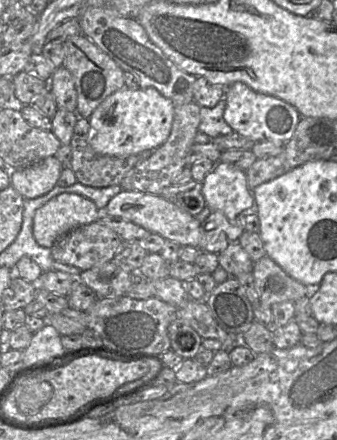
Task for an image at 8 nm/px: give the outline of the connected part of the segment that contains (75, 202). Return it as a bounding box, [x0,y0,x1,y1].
[33,194,100,249]

